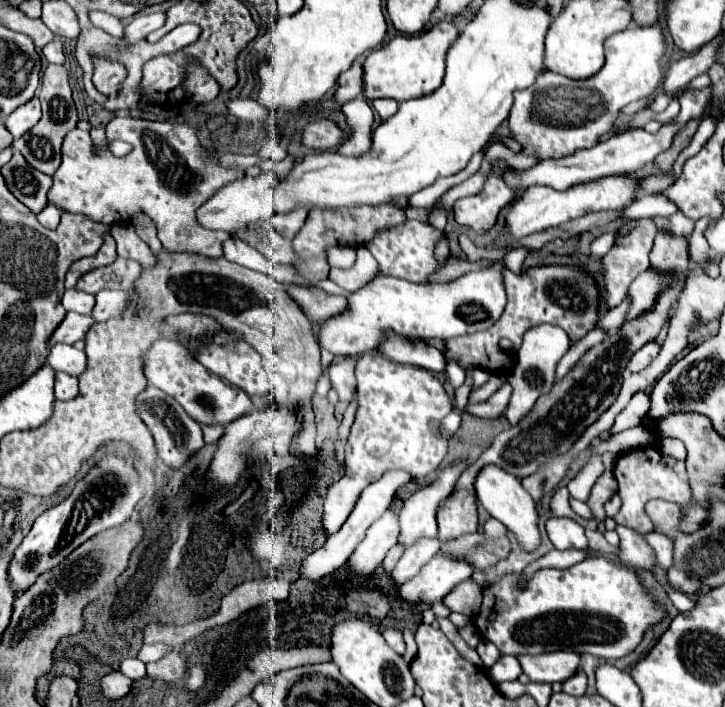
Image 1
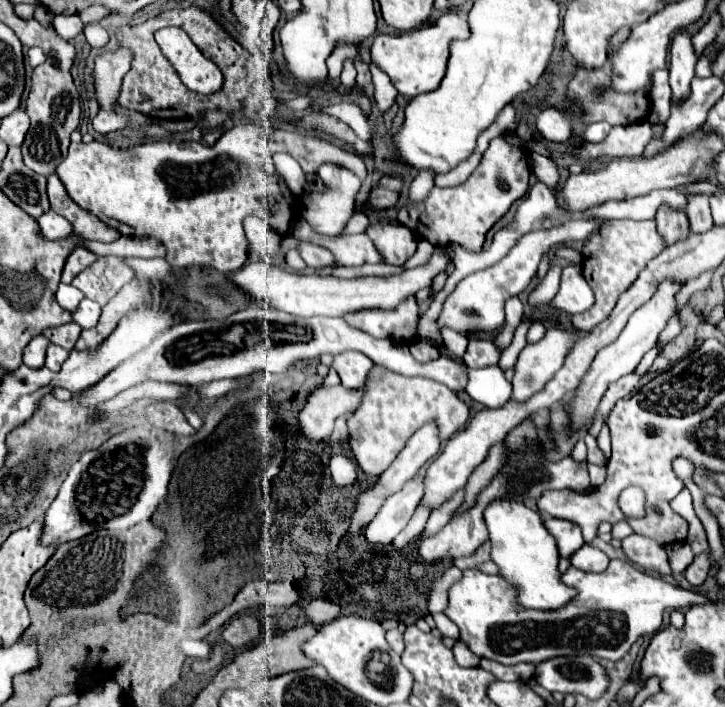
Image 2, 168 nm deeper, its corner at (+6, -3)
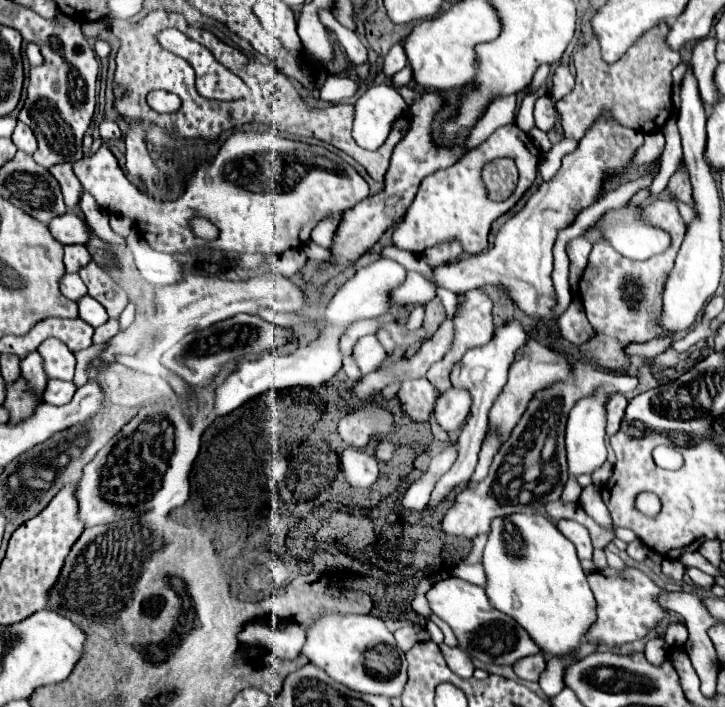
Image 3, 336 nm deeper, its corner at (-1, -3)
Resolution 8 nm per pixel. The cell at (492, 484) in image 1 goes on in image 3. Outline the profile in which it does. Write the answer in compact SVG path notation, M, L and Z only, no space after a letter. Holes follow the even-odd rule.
M512 514L508 518L492 520L492 530L488 534L482 564L484 564L486 578L488 578L486 594L488 594L490 602L494 604L494 608L512 616L530 634L530 638L542 648L542 652L546 656L568 654L580 646L588 626L596 620L596 600L586 582L586 574L580 568L574 544L546 516L542 516L542 514ZM506 522L512 522L516 532L520 532L520 536L524 540L520 554L512 554L506 548L506 540L504 540L504 524Z

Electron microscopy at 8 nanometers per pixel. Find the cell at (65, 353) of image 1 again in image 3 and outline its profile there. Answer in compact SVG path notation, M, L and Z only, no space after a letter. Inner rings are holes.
M48 338L40 344L38 352L44 358L44 370L46 370L48 378L58 378L58 380L72 380L74 378L76 358L64 342L60 342L56 338Z

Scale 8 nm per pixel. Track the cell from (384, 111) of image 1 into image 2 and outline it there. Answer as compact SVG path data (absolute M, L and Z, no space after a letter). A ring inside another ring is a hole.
M371 62L369 68L371 68L373 84L375 84L375 102L377 102L377 108L379 108L381 112L385 112L385 110L389 110L391 104L395 102L397 90L395 90L395 86L391 84L389 76L387 76L379 66L375 66L375 64Z

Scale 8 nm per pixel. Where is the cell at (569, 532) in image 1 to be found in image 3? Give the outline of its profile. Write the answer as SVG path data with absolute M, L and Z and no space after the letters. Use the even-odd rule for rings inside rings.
M560 520L556 526L576 546L580 560L592 558L592 542L590 542L588 530L582 524L578 524L574 520Z

